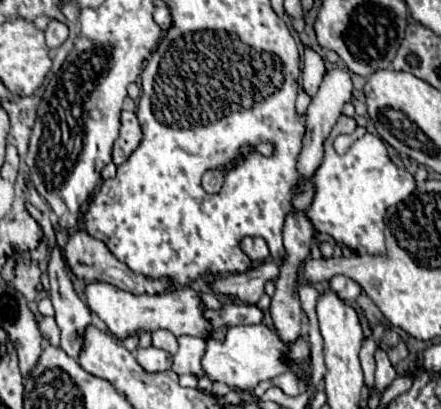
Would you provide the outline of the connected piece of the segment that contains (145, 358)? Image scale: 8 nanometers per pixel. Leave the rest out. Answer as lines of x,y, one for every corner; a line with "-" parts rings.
138,347
136,361
140,363
140,367
146,373
160,373
160,371
166,371
172,367
172,357
158,347
148,347
148,349

